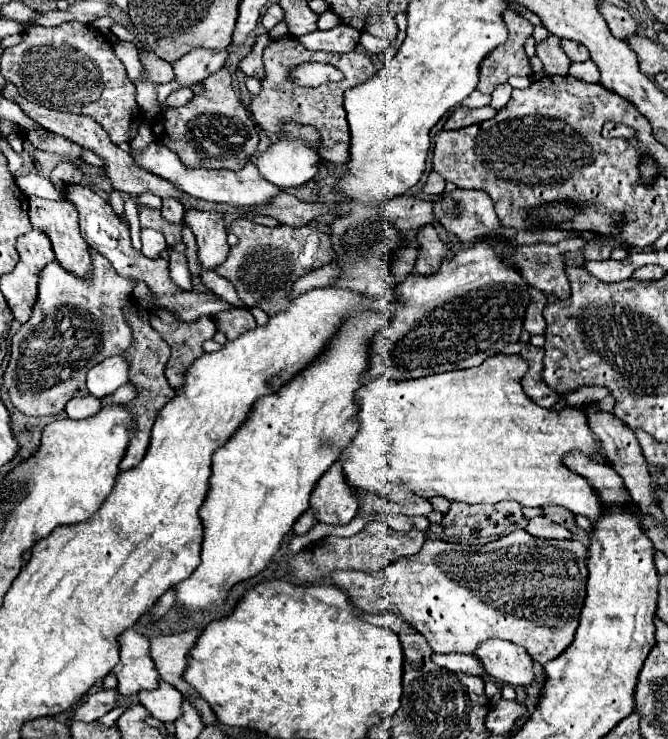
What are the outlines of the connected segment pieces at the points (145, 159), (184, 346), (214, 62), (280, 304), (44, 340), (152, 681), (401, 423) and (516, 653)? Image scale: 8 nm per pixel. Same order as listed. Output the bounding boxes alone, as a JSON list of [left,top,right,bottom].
[[131,142,281,210],[149,310,215,390],[157,50,227,110],[215,218,335,316],[3,250,133,416],[113,628,159,696],[339,354,603,522],[473,638,533,686]]

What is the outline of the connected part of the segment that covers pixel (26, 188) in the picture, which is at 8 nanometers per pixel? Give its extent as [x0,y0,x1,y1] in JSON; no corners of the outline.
[15,174,61,200]

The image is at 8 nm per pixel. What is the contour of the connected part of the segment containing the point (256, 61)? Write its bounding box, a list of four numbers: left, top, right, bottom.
[239,32,271,80]

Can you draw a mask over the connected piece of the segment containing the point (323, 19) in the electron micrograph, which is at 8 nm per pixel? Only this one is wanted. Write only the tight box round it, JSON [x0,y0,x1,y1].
[317,10,339,30]

